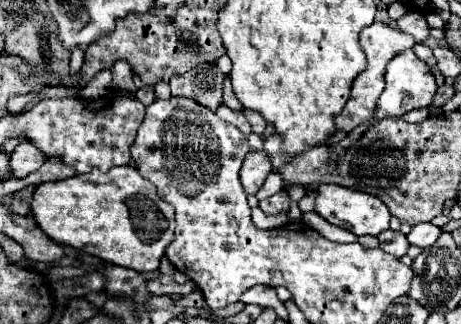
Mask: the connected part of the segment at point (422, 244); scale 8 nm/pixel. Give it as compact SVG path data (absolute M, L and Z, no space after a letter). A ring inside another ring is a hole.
M431 222L420 223L412 227L407 240L410 245L424 249L432 246L441 232L441 229Z

